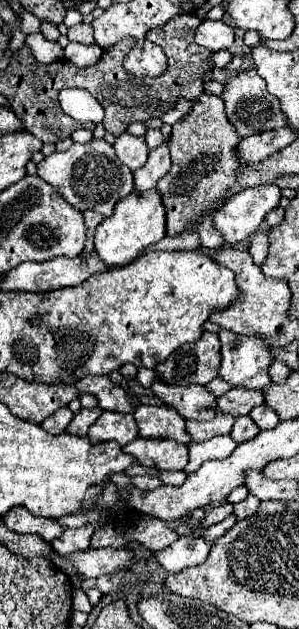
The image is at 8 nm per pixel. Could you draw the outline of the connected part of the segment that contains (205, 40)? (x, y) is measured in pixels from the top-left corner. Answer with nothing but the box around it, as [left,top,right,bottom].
[195,19,233,53]

